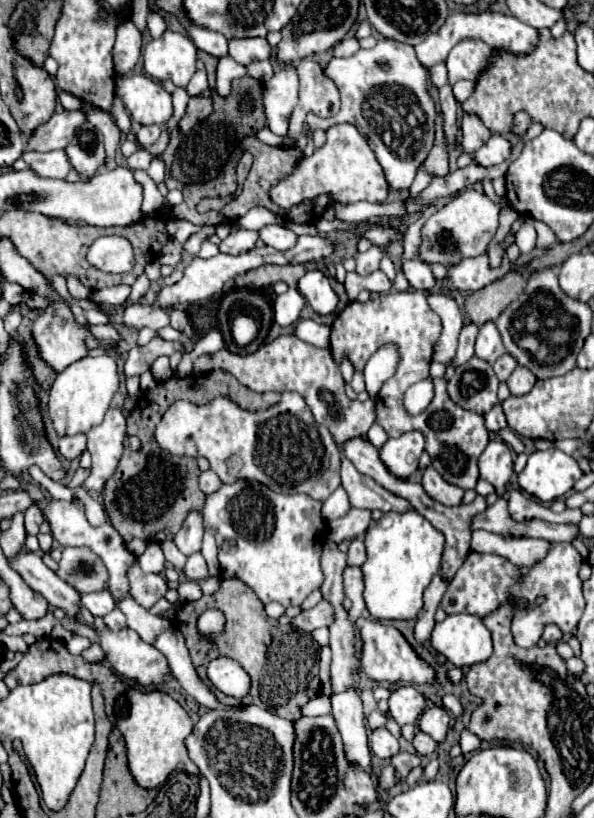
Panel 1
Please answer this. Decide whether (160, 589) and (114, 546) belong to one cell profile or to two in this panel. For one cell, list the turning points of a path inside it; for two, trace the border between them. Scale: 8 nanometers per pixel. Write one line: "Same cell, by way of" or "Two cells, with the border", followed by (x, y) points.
Two cells, with the border (133, 598), (130, 592), (130, 581), (128, 580), (128, 574), (131, 570), (131, 567), (136, 564)

